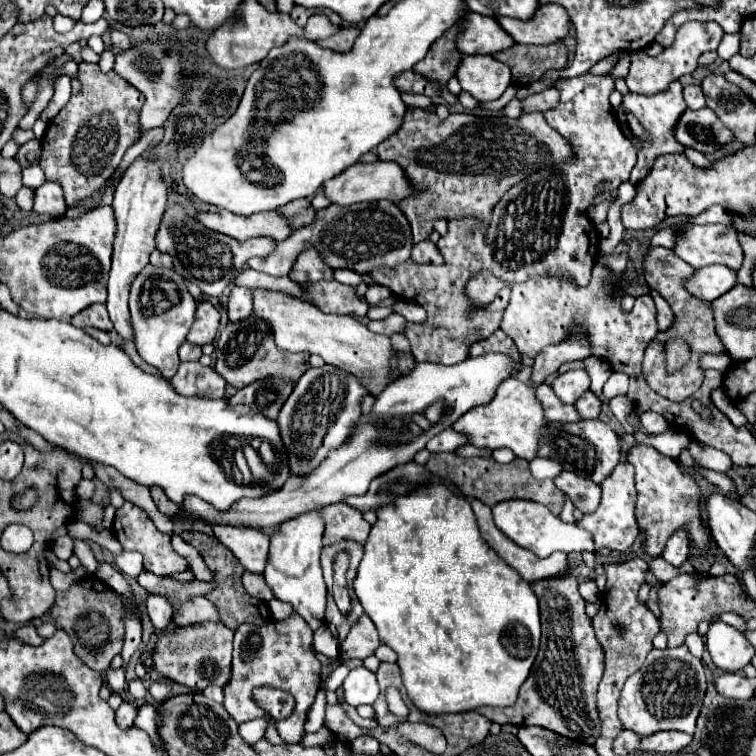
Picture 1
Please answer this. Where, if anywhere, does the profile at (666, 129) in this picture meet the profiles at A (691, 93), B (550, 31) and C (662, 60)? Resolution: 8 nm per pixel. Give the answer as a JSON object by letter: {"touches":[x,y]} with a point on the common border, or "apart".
{"A":{"touches":[684,99]},"B":"apart","C":{"touches":[655,92]}}

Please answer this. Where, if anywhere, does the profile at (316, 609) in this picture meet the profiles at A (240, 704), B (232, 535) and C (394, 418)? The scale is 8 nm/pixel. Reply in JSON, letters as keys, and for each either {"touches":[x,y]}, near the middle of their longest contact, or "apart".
{"A":{"touches":[304,621]},"B":{"touches":[268,553]},"C":{"touches":[293,518]}}

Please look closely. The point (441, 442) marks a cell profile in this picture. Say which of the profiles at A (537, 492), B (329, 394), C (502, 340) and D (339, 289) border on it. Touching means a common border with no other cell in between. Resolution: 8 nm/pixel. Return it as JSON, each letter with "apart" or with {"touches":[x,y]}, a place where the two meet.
{"A":{"touches":[442,451]},"B":"apart","C":"apart","D":"apart"}

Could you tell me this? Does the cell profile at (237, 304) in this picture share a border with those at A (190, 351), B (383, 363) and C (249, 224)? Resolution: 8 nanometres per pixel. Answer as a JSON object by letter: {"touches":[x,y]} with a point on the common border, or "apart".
{"A":"apart","B":{"touches":[253,300]},"C":"apart"}

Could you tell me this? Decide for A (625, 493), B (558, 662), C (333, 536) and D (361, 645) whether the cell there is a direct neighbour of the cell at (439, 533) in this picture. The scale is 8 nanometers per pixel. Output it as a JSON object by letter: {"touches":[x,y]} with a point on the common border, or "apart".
{"A":"apart","B":{"touches":[534,659]},"C":{"touches":[368,535]},"D":{"touches":[374,626]}}

